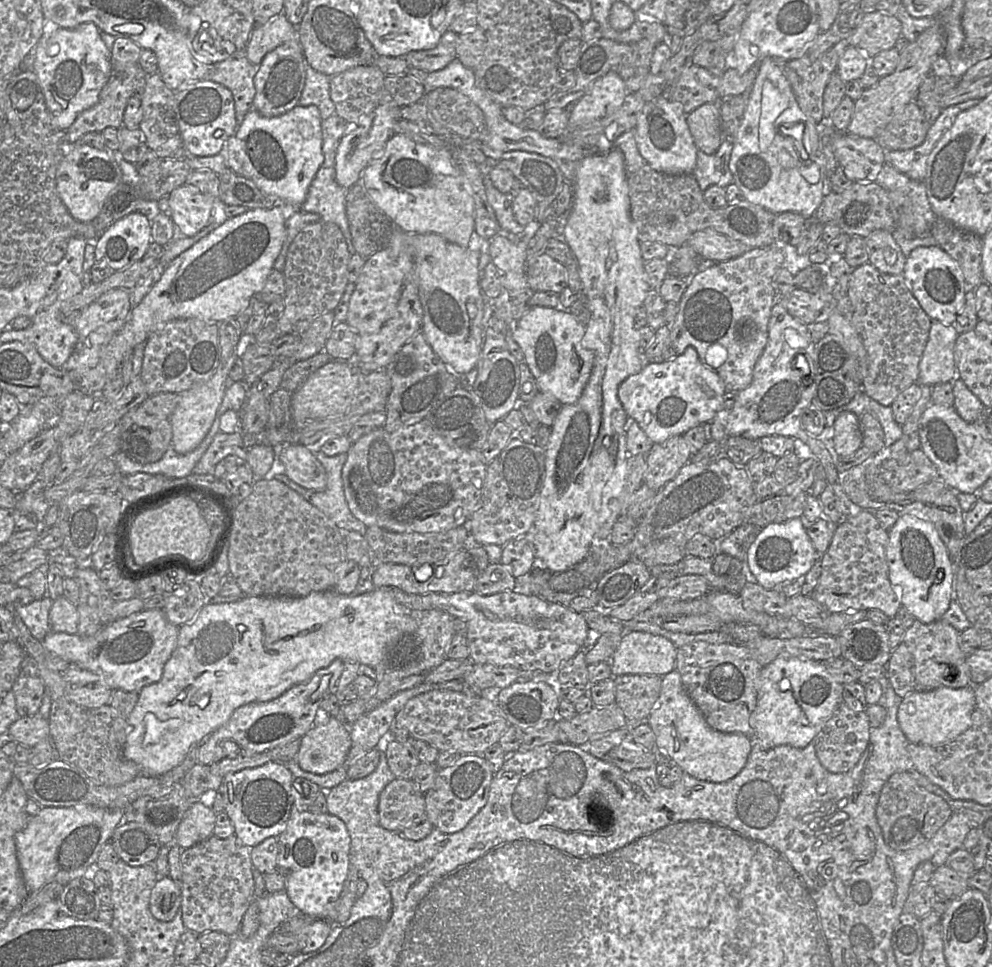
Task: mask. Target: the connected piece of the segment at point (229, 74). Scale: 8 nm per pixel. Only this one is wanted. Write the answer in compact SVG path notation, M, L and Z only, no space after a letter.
M239 54L222 62L214 63L206 77L206 80L221 84L231 91L237 125L253 109L254 77L258 67L258 65L252 64L245 54Z

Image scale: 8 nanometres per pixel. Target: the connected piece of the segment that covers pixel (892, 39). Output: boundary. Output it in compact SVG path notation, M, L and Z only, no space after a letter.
M877 9L865 13L852 34L849 45L859 48L868 58L893 48L902 35L902 24L896 15Z

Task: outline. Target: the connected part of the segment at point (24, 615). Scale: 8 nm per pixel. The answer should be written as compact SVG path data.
M47 596L40 600L34 600L28 605L14 608L27 626L30 634L40 642L52 631L49 621L49 612L53 602L54 600Z

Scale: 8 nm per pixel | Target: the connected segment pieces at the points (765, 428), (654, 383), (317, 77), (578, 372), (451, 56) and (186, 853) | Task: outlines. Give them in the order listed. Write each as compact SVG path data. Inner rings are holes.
M779 303L771 310L768 323L768 340L765 348L756 361L752 381L745 389L736 394L735 403L730 410L725 433L759 440L764 436L784 435L800 439L809 445L819 464L824 468L828 484L836 482L838 471L825 444L801 427L801 415L810 405L814 396L814 373L805 374L794 367L797 354L804 354L809 365L817 367L816 343L811 338L807 324L791 316Z
M687 347L684 353L681 355L677 355L676 357L669 359L667 361L663 362L646 362L642 368L642 370L634 375L629 376L626 378L619 386L618 388L618 398L620 402L623 405L624 410L626 411L628 417L634 419L641 429L646 433L648 438L654 443L662 443L665 440L667 440L669 437L674 436L674 435L683 435L686 431L689 429L697 426L697 425L702 425L705 422L708 422L709 420L712 420L716 413L723 409L722 406L722 400L723 400L723 395L726 392L725 385L722 381L722 379L719 377L719 375L710 367L707 367L704 365L701 360L699 359L698 353L694 347ZM698 379L703 380L703 385L700 385L698 383Z
M306 65L305 84L298 105L302 107L316 106L322 120L335 114L335 105L330 97L330 78Z
M534 306L517 321L512 337L521 347L540 392L554 395L562 405L578 401L590 378L595 353L582 346L586 326L567 311Z
M449 29L434 48L410 51L403 58L409 67L418 68L427 73L441 70L457 57L457 37L458 34Z
M214 835L181 851L180 910L186 931L192 931L196 935L206 932L222 932L229 936L239 934L243 916L255 900L250 852L251 848L243 845L235 836L220 839Z

